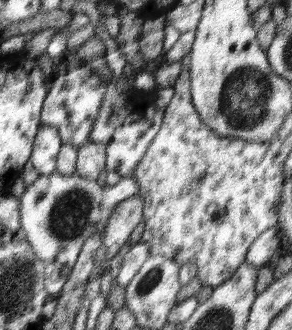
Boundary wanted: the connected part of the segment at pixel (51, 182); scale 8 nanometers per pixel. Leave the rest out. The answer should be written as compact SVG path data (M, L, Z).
M56 170L49 176L40 175L25 189L19 198L22 229L34 253L46 263L46 287L52 296L61 294L85 239L103 233L113 207L137 195L138 190L138 182L133 177L122 177L117 184L100 187L95 180L76 173L65 176Z

